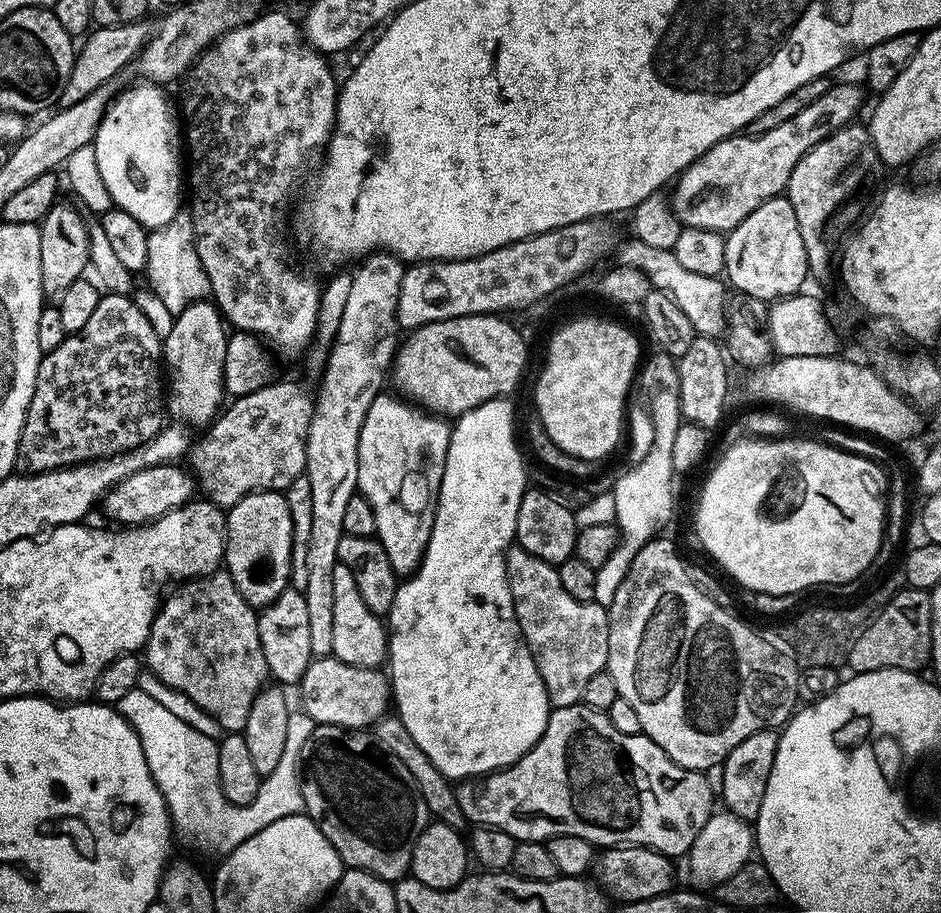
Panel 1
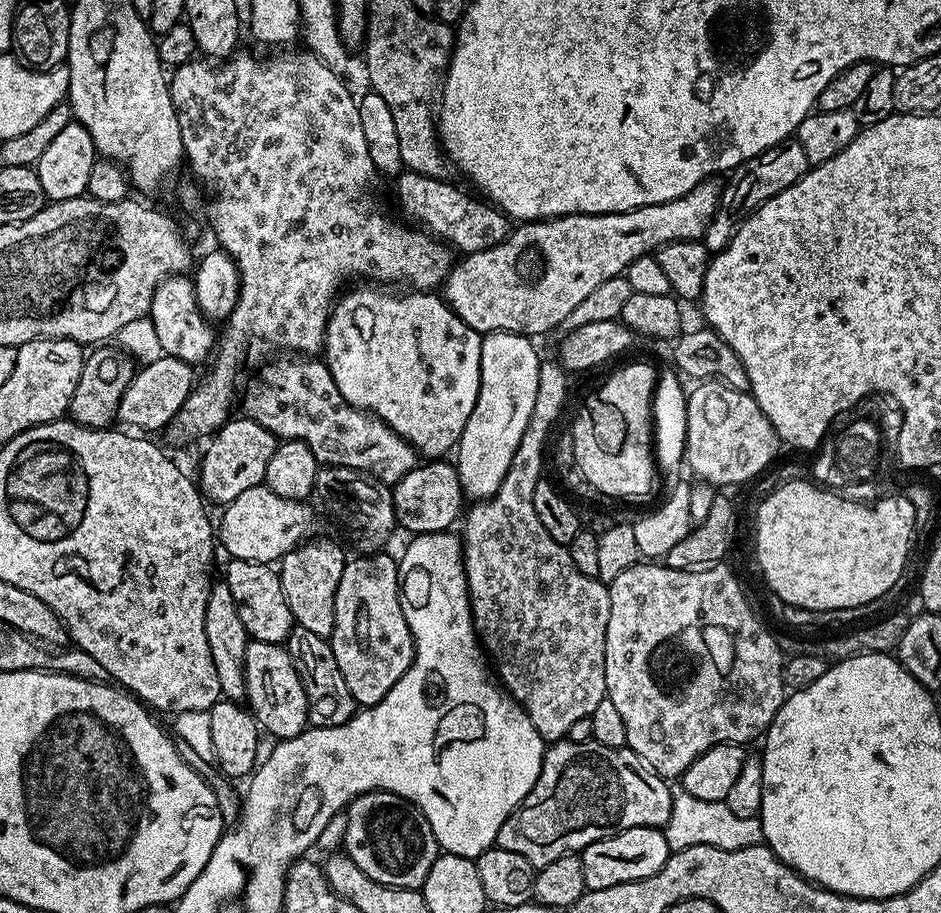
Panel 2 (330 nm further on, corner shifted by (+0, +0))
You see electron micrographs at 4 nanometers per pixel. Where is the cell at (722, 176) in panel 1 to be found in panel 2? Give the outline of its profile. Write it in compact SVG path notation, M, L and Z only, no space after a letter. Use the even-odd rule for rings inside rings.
M709 178L703 180L698 186L694 186L694 190L690 190L682 198L674 198L670 202L662 202L661 204L642 206L629 212L607 212L604 216L599 216L598 214L553 216L550 220L530 220L521 223L519 226L513 227L512 235L507 236L502 242L498 242L498 246L494 246L490 250L467 253L462 259L453 263L452 270L448 274L448 279L442 285L443 299L448 301L448 305L458 314L458 318L462 318L462 322L466 322L466 326L470 326L475 332L481 334L490 332L513 332L519 336L537 338L536 336L550 331L551 328L559 329L563 325L564 319L570 314L570 310L574 310L574 306L578 306L578 302L584 301L591 292L598 290L598 286L602 286L602 282L606 282L615 276L625 275L630 266L630 262L655 253L656 249L661 248L663 244L668 244L671 240L703 241L705 230L710 226L710 222L715 218L716 213L721 211L722 201L724 199L724 185L725 181L723 179Z

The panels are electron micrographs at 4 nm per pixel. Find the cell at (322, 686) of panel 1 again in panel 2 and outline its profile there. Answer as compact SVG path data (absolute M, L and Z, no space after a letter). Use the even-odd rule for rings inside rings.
M249 639L246 646L246 704L257 724L277 741L289 740L309 727L308 699L302 678L284 644Z

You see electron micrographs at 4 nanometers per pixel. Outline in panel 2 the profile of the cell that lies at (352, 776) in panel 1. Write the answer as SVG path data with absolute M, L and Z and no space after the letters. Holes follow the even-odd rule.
M364 792L347 804L346 819L342 852L362 874L391 888L423 889L426 874L436 861L438 845L430 822L411 802L389 792Z

